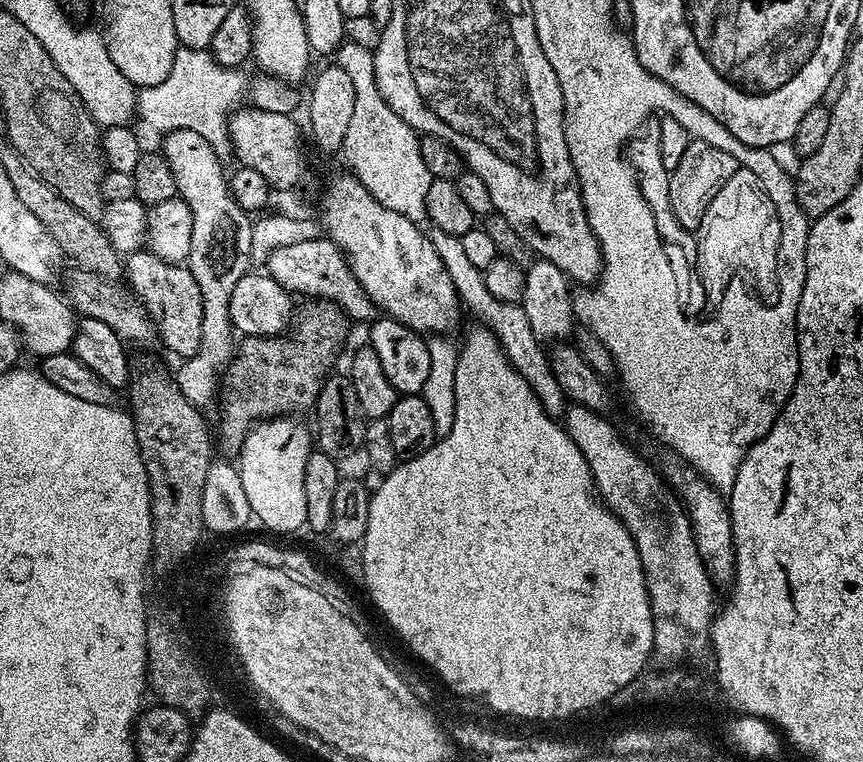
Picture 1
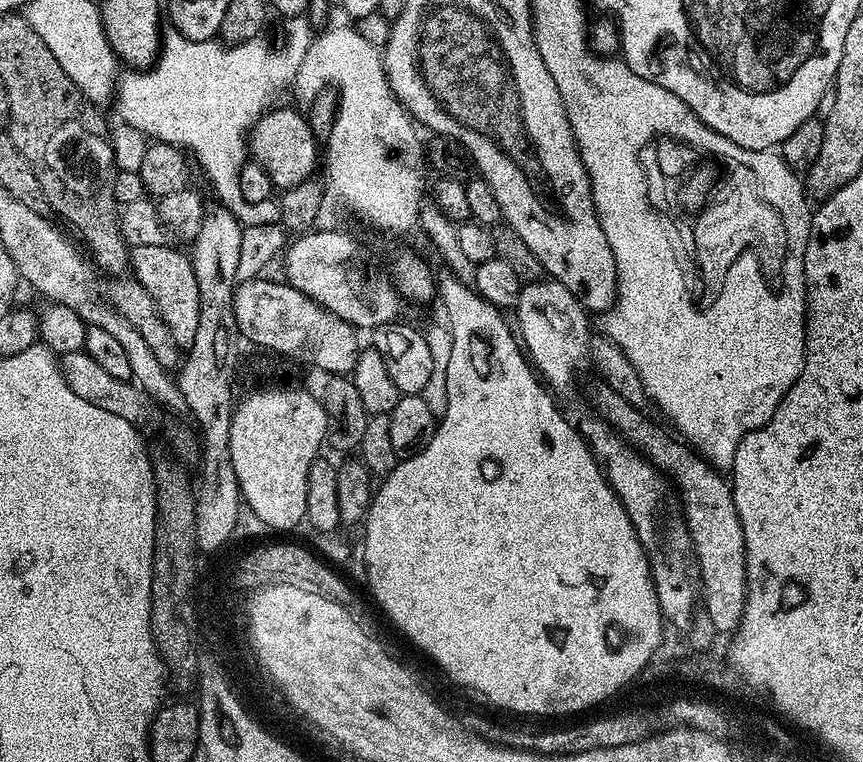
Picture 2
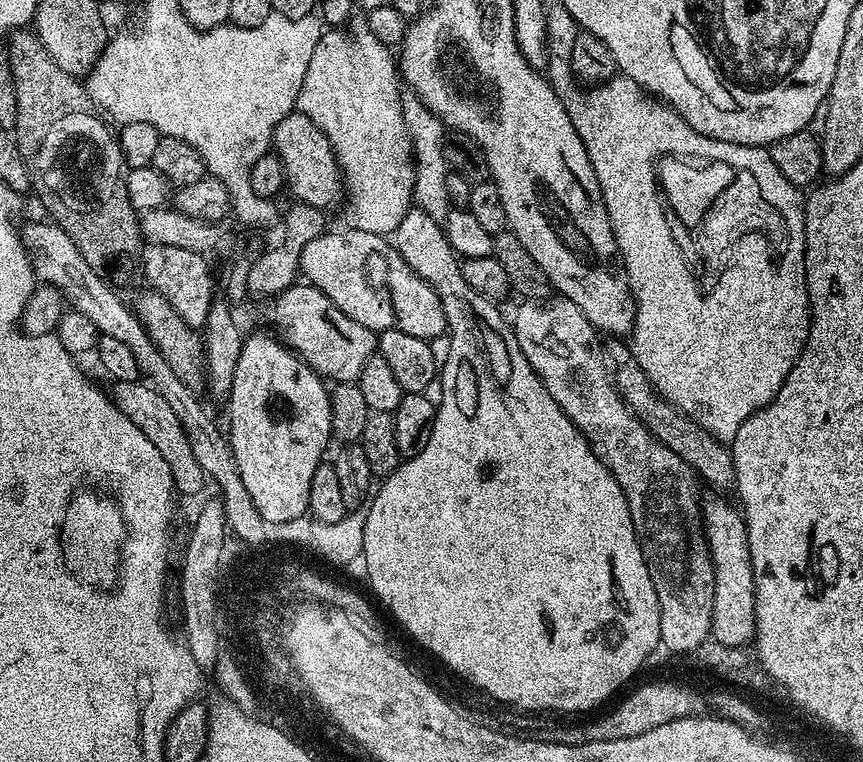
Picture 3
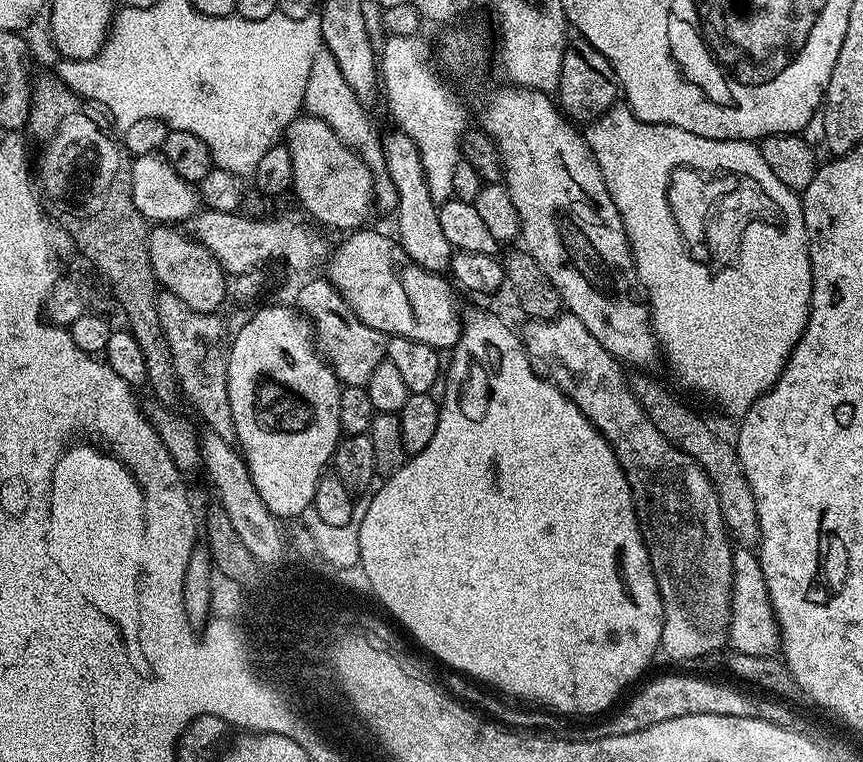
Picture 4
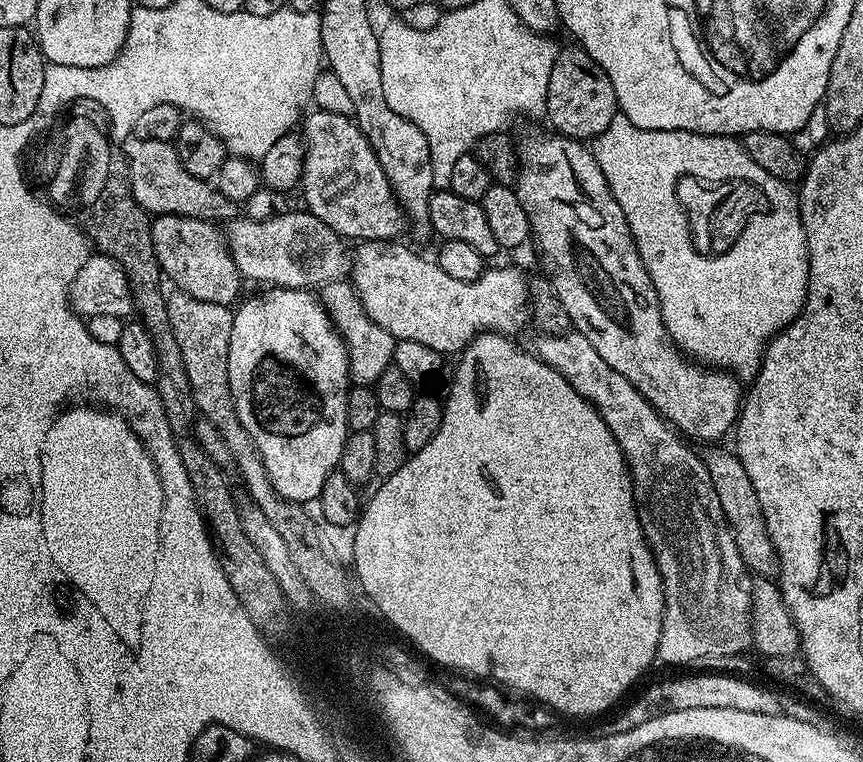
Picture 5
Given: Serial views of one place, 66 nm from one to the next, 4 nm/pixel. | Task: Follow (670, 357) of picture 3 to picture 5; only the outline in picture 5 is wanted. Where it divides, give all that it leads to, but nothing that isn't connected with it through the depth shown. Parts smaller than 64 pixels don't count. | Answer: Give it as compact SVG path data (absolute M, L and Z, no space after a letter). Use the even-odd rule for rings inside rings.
M618 114L610 122L610 126L606 126L606 130L602 130L602 134L596 137L591 145L591 150L602 170L602 174L606 178L606 182L610 186L610 190L614 194L614 198L618 202L618 206L622 206L622 214L626 214L630 234L634 238L634 242L638 246L638 254L646 266L646 274L650 274L650 282L654 282L654 290L658 294L658 302L662 310L662 322L666 326L670 338L676 343L676 347L685 356L695 360L701 366L727 370L739 377L741 381L751 381L760 370L760 362L764 359L764 349L768 341L799 318L806 302L806 294L808 293L808 243L806 242L804 223L800 217L800 202L797 193L793 189L791 192L788 189L791 187L785 181L774 178L774 174L766 174L766 170L762 170L762 166L758 166L758 162L754 162L754 158L750 158L750 154L746 154L743 143L735 136L703 136L697 132L679 132L678 130L642 130L629 122L623 114ZM684 176L699 177L704 182L753 184L753 186L764 192L767 200L766 210L761 211L757 216L750 217L748 225L741 232L741 236L724 252L712 255L696 252L695 246L692 244L686 214L676 197L676 187L679 180Z

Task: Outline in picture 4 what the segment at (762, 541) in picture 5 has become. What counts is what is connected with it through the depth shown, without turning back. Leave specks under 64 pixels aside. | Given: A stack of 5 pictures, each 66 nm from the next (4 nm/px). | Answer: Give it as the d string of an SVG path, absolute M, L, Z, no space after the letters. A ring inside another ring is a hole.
M636 374L631 377L634 398L646 410L650 422L658 426L658 431L678 450L685 452L710 478L714 486L714 494L718 494L718 502L722 510L724 527L728 529L735 543L740 546L756 546L760 542L760 527L756 521L756 503L754 494L746 482L746 474L742 470L742 462L736 453L736 445L731 439L719 436L700 416L695 416L688 409L683 408L672 396L667 396L664 389L650 376L650 374Z

